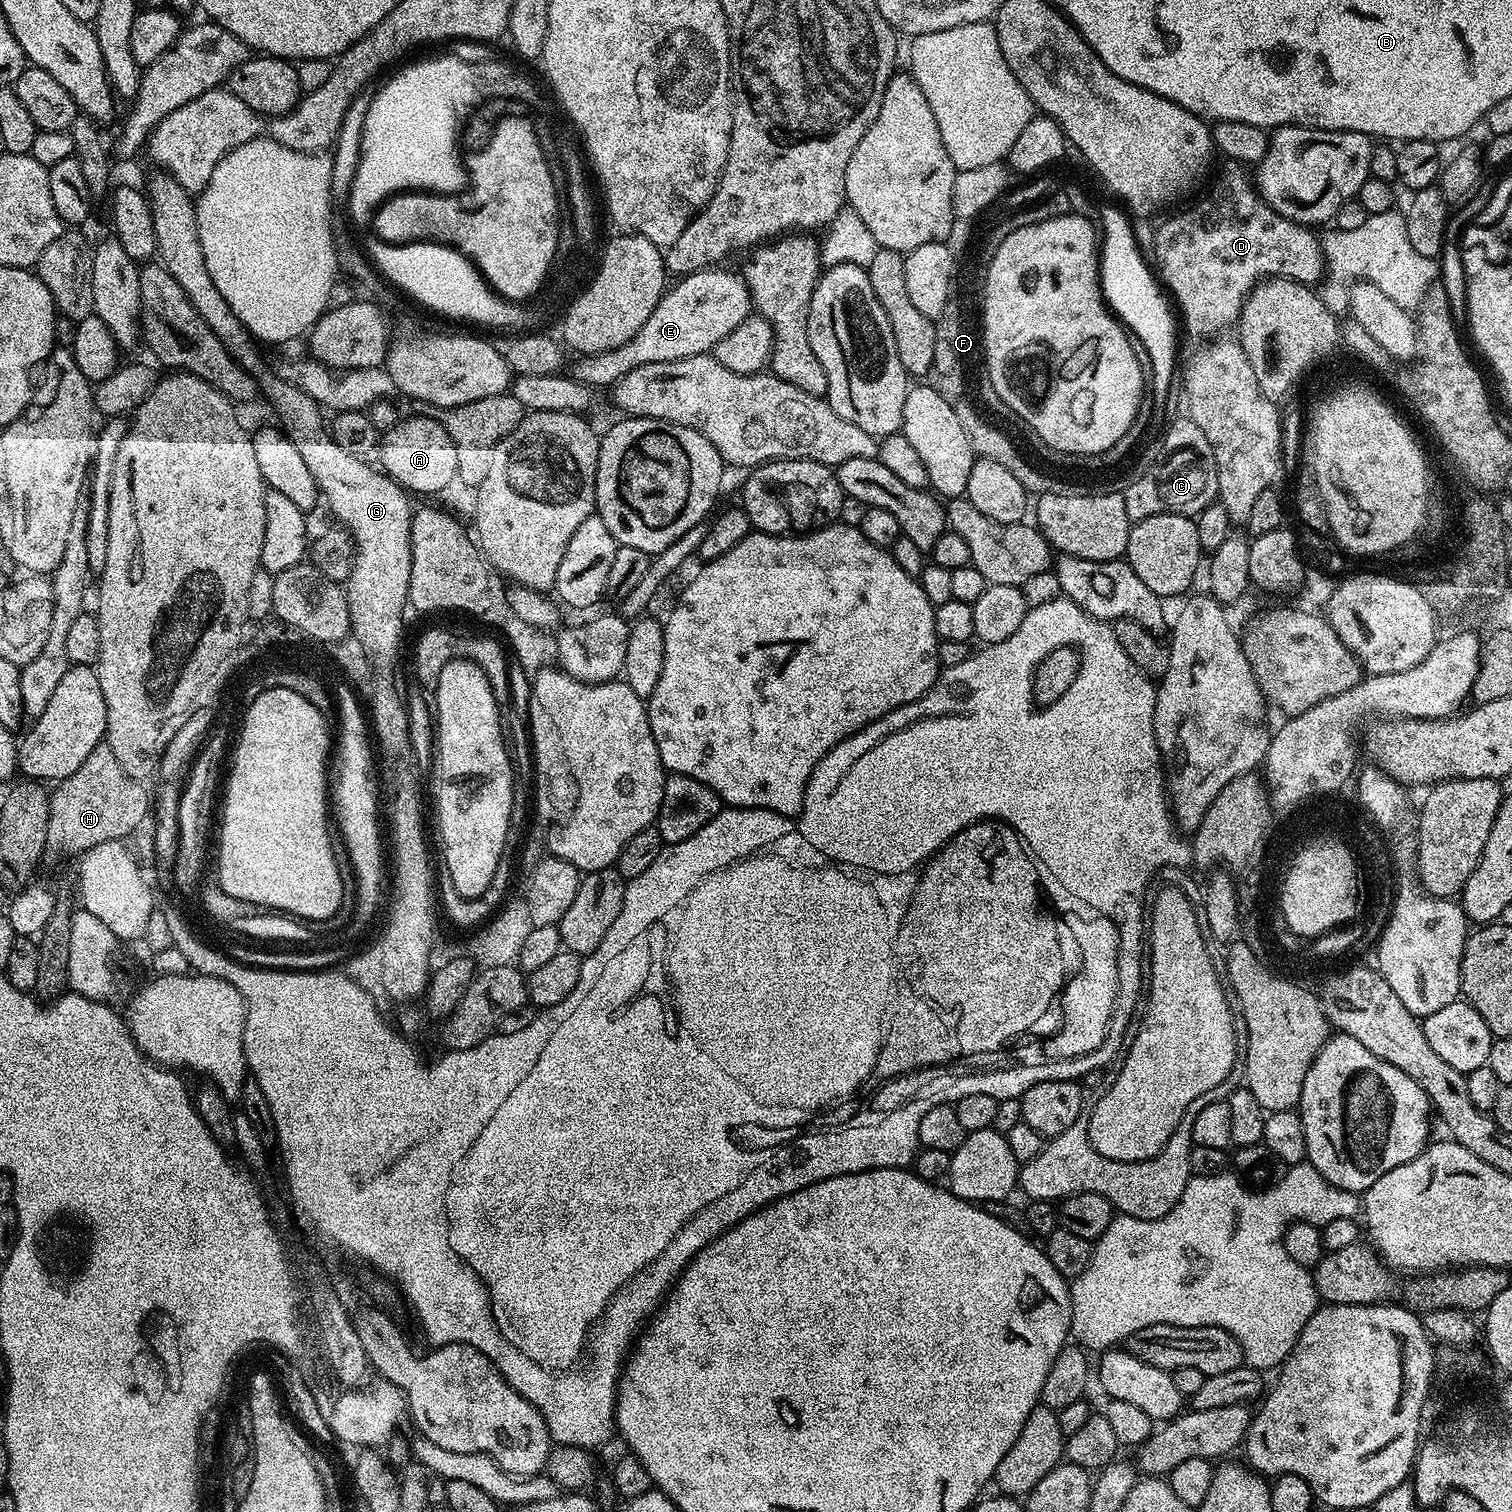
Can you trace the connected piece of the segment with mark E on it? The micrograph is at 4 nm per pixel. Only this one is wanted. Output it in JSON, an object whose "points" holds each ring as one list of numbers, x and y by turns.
{"points":[[713,266,703,268,700,272,691,272,688,276,679,277,675,281,677,284,673,288,671,285,661,296,658,306,654,306,650,318,646,318,646,322,642,322,642,330,638,330,638,334,634,334,634,338,630,338,630,342,609,352,583,355,577,359,580,361,570,370,571,378,580,384,589,386,597,386,596,384,611,386,638,366,646,366,654,362,674,362,682,358,711,353,716,344,722,342,722,338,726,338,726,334,730,334,730,330,734,330,734,326,741,324,753,311,752,295,748,293,748,288,744,285,743,275,736,273,735,276,734,273,723,272,722,269,723,267]]}

